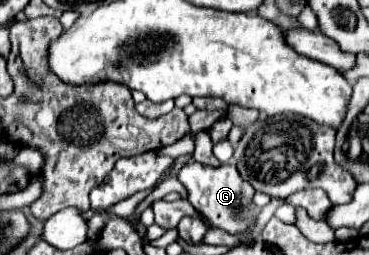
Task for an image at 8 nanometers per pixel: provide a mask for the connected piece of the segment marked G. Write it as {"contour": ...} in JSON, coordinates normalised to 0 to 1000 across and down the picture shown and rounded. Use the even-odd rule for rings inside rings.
{"contour":[[[509,627],[482,675],[482,706],[504,729],[509,784],[537,831],[547,831],[547,847],[558,855],[558,871],[569,871],[575,894],[602,894],[623,918],[640,918],[672,902],[688,878],[688,737],[645,682],[629,643],[602,643],[580,659],[531,627]]]}

